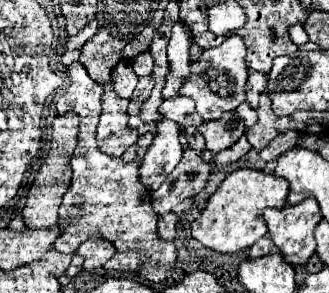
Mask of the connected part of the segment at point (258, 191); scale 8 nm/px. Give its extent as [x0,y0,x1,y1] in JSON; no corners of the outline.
[191,168,289,254]

